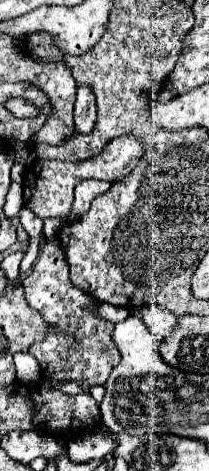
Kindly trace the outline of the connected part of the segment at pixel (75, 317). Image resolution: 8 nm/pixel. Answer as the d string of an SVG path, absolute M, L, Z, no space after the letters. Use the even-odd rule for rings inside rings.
M48 241L42 249L38 261L32 271L22 281L26 289L26 301L32 309L40 313L48 323L48 333L44 341L32 343L30 353L38 359L44 375L56 375L62 379L84 379L90 387L104 385L110 369L118 365L120 353L112 341L112 325L110 321L98 321L86 313L86 305L92 305L86 293L76 289L68 279L68 263L64 259L64 251L60 243Z

